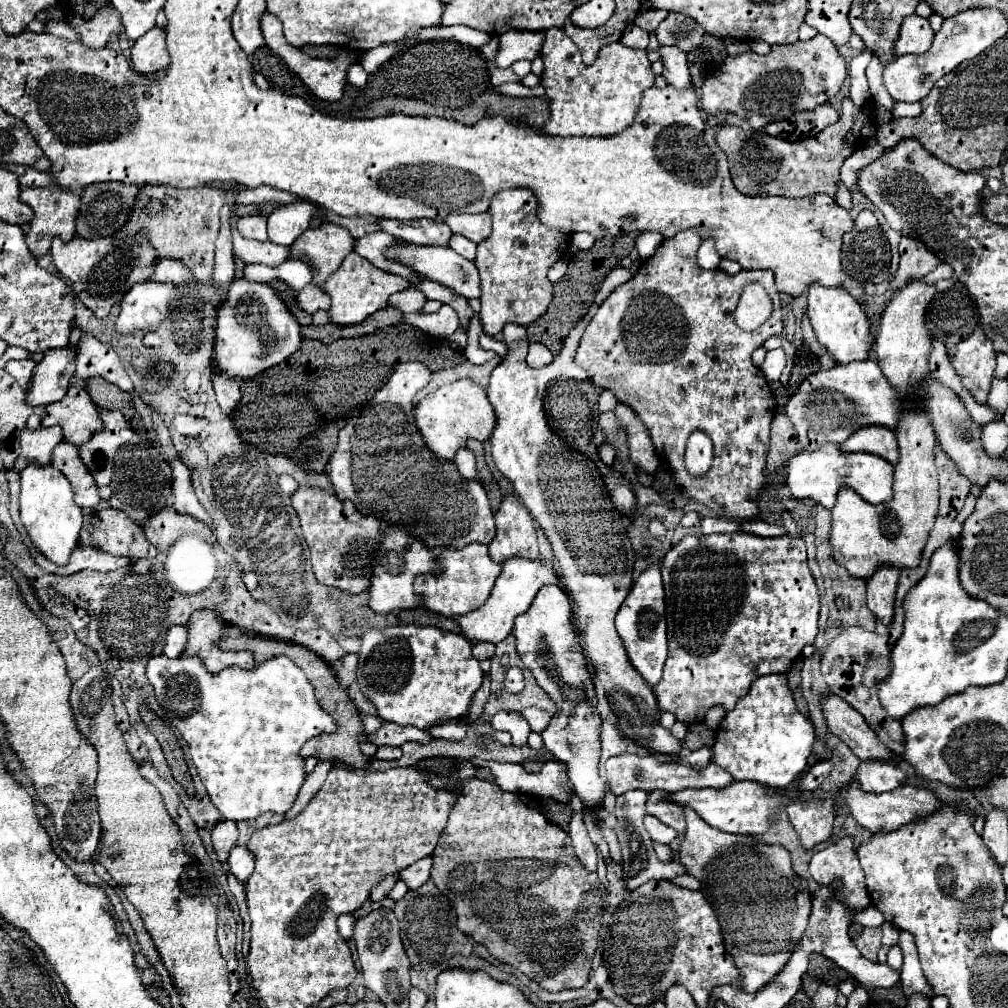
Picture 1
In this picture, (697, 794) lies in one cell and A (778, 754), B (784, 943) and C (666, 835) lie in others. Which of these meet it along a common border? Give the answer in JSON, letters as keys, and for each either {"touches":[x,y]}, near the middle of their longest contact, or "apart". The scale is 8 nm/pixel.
{"A":{"touches":[750,781]},"B":{"touches":[715,827]},"C":"apart"}

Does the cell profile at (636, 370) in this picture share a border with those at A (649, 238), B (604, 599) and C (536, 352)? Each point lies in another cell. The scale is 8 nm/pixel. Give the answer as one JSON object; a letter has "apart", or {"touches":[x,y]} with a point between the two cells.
{"A":{"touches":[655,251]},"B":{"touches":[592,318]},"C":"apart"}

